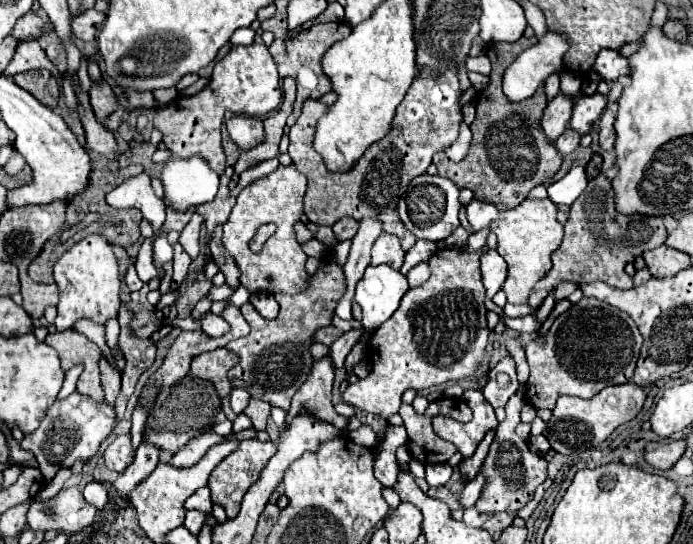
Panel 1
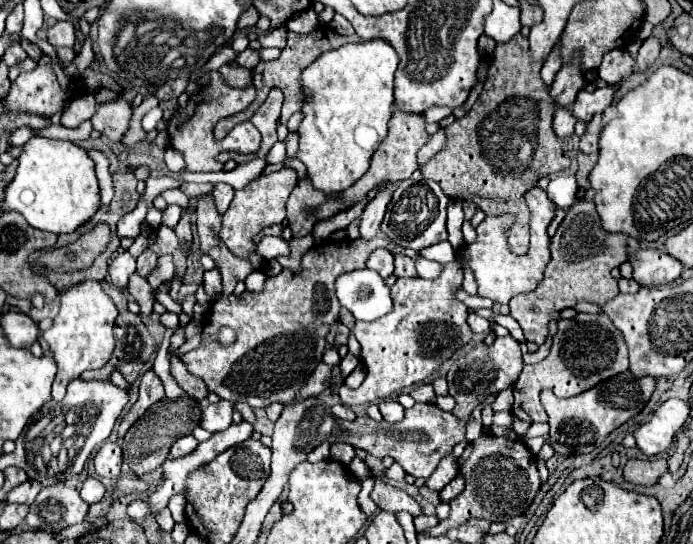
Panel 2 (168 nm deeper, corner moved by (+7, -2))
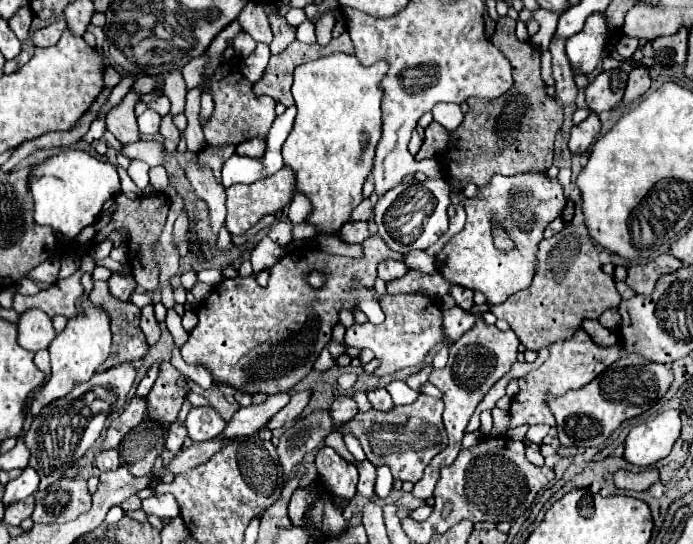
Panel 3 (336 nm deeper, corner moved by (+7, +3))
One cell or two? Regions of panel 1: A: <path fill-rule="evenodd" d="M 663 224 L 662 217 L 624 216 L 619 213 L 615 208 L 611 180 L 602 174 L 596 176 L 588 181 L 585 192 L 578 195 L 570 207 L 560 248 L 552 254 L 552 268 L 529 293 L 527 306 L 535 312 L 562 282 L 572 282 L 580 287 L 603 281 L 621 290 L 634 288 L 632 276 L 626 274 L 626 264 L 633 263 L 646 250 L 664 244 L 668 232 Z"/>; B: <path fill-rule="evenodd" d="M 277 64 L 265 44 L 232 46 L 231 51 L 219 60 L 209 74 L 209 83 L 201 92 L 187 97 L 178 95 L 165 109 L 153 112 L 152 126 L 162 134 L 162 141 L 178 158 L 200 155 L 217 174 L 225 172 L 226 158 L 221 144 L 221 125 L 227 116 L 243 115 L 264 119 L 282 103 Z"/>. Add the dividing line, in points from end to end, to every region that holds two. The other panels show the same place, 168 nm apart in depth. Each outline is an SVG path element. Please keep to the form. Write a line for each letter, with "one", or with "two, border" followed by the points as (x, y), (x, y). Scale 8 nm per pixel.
A: one
B: one

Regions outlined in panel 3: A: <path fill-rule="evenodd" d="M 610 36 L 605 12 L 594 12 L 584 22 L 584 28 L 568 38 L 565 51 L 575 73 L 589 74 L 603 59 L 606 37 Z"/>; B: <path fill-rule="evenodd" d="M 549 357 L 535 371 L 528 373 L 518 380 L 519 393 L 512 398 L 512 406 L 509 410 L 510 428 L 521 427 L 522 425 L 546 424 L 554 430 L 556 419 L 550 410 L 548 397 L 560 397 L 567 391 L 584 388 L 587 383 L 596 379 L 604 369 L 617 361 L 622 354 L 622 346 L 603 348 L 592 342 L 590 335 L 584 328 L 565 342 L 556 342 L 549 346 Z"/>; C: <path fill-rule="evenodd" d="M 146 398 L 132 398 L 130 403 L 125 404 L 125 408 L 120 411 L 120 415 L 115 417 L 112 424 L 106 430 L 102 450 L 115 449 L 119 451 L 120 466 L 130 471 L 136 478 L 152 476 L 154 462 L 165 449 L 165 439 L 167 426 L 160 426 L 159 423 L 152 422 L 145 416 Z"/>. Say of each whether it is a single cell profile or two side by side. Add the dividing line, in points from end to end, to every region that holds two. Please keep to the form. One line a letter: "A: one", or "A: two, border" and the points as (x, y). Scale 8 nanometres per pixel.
A: one
B: one
C: two, border (145, 418), (129, 432), (116, 447)

